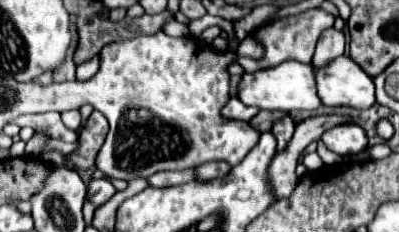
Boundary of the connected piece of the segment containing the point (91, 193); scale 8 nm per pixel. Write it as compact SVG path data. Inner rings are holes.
M107 178L91 180L89 186L87 186L87 200L89 200L95 208L99 208L101 204L105 204L113 194L115 194L115 188L113 188L113 184L111 184Z

